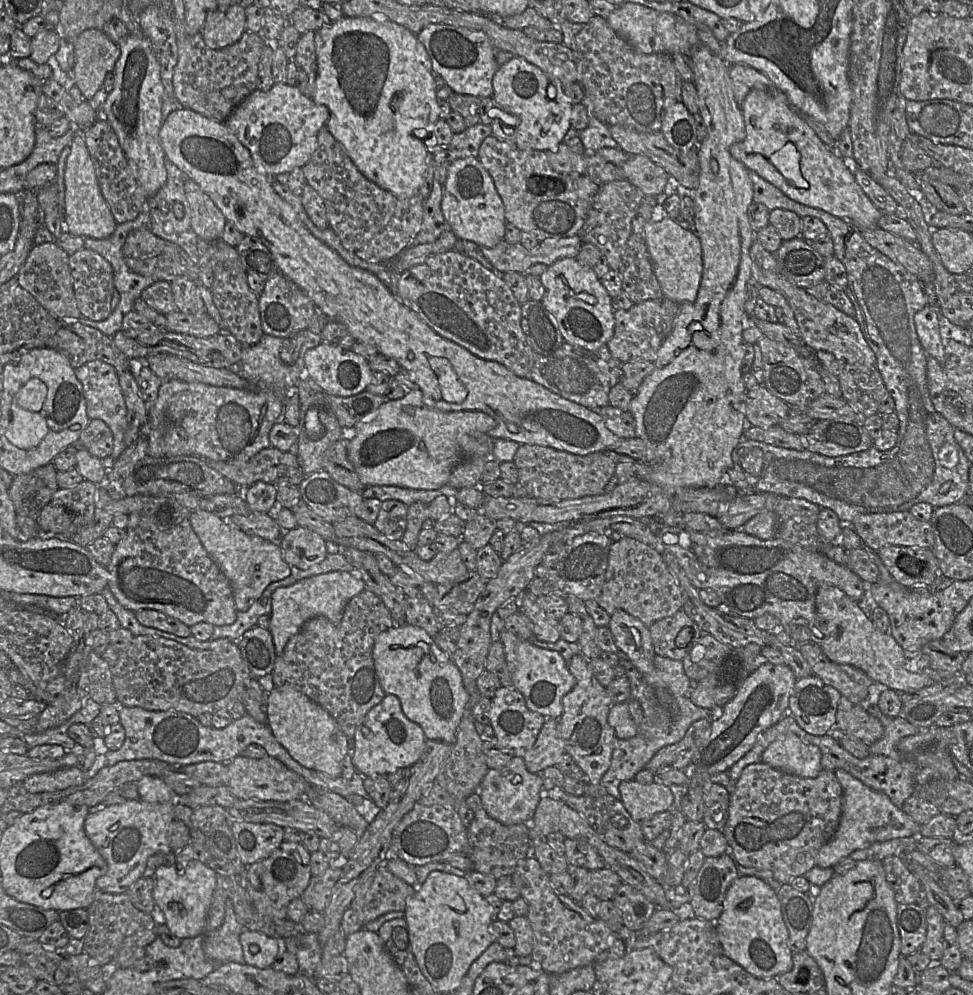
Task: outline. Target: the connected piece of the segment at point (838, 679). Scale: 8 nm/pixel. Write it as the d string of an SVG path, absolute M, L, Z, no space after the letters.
M808 642L796 646L811 666L813 674L824 683L838 690L853 704L860 704L866 697L874 681L863 670L831 661L816 643Z

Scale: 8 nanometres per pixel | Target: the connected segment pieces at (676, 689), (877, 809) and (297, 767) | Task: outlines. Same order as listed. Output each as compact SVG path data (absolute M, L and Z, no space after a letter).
M621 651L617 655L631 684L631 699L638 701L643 710L643 719L638 727L637 734L630 739L615 738L611 764L601 781L606 794L621 800L619 790L621 782L635 779L636 774L646 767L660 749L678 743L695 721L711 717L713 710L699 707L691 701L689 696L695 682L686 675L682 661L656 655L654 658L654 672L650 676L644 677L625 652Z
M837 769L834 773L843 789L842 814L834 835L820 849L816 866L833 867L843 858L849 857L853 851L867 848L876 842L894 838L920 837L921 825L895 806L886 794L871 789L842 769Z
M119 706L119 723L123 726L125 737L118 750L107 750L106 765L112 766L120 761L154 759L174 766L186 766L204 761L228 763L241 756L242 751L250 744L259 744L272 756L289 769L303 777L310 785L327 789L345 798L357 794L364 799L371 799L364 789L363 775L356 771L352 778L331 777L325 773L308 769L294 760L287 750L276 740L266 723L260 723L249 714L244 715L224 728L205 727L199 721L184 712L177 710L153 711L141 707Z

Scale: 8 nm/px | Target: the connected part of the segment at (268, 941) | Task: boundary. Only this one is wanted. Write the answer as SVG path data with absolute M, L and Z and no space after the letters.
M244 929L239 935L245 964L257 968L271 968L278 953L277 938L269 937L264 933Z

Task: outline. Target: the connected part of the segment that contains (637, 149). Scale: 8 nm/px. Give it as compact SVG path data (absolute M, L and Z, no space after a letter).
M609 126L613 139L629 156L644 155L662 166L684 188L695 190L699 184L699 159L696 148L681 152L673 148L661 131L638 132L632 128Z

